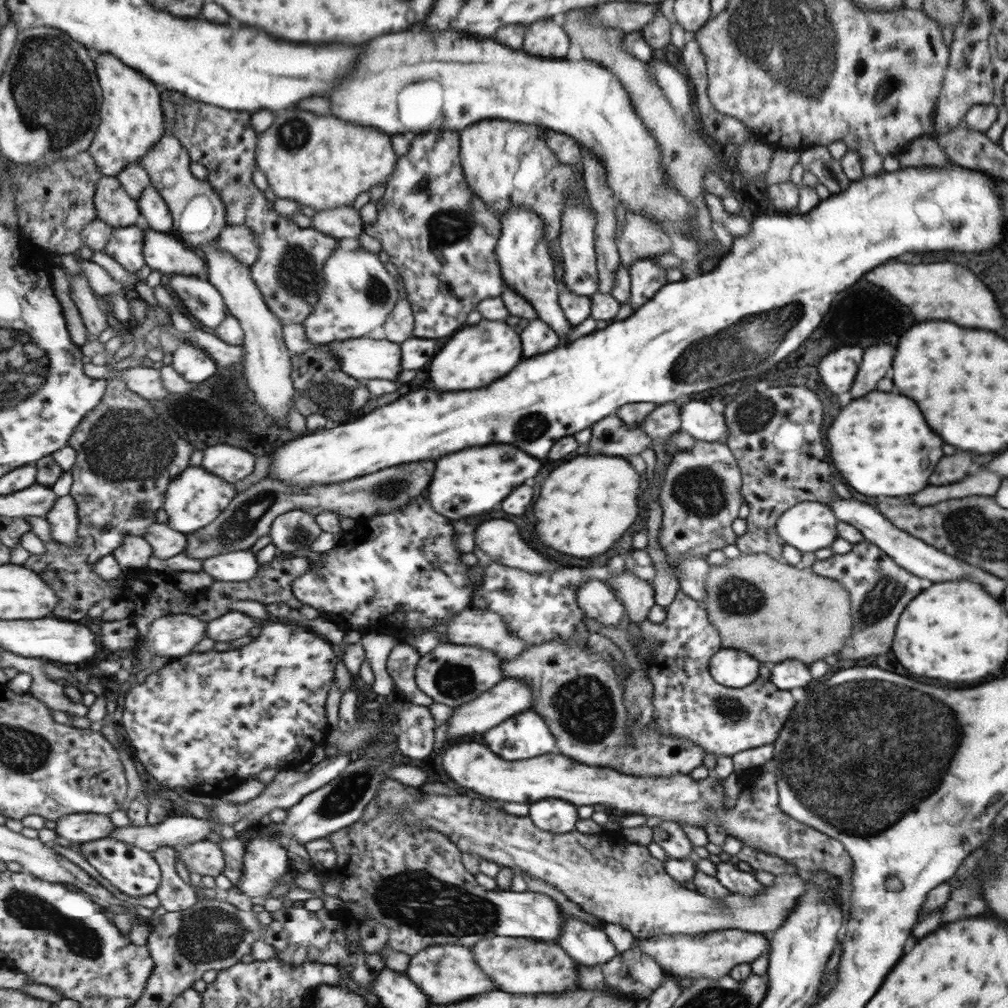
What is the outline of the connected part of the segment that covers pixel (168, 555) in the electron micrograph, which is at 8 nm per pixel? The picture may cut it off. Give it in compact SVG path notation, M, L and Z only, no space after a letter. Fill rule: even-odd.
M168 522L154 524L150 528L150 534L145 538L154 547L156 557L164 560L172 559L185 553L188 550L188 542L190 542L190 538L184 532L179 532L172 528Z

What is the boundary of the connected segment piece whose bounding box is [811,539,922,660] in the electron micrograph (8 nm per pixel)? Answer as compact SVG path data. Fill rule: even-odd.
M865 539L854 545L852 551L846 554L834 554L827 560L817 560L811 568L819 576L842 582L851 594L852 612L854 620L858 620L858 632L854 632L850 648L846 648L846 652L842 652L842 656L836 658L858 660L858 658L886 654L890 650L896 622L902 610L908 606L912 598L916 598L922 592L922 578L898 566L892 557Z

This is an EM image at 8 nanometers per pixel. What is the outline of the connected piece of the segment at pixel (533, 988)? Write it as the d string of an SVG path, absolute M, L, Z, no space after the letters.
M496 936L469 947L475 963L495 982L501 992L536 995L538 992L562 992L578 989L578 964L556 942L530 938Z

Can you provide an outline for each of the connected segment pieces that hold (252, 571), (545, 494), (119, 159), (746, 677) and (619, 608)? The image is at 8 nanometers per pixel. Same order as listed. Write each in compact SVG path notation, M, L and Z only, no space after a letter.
M252 548L214 556L204 561L204 568L218 581L244 584L256 578L261 566L258 564L257 553Z
M578 456L552 470L542 484L540 498L532 504L538 538L576 558L606 552L632 526L638 516L638 472L618 456Z
M100 54L98 76L105 90L102 122L89 152L105 176L118 177L129 164L142 163L167 133L164 90L142 72L131 68L116 55Z
M722 648L712 658L710 671L718 684L728 688L744 688L759 677L760 664L744 650Z
M595 574L578 588L577 600L586 616L604 626L616 626L624 620L624 605L600 575Z

